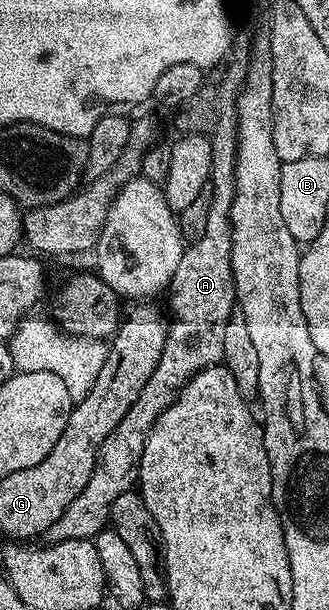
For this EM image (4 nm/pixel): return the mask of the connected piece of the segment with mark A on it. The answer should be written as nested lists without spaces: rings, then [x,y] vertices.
[[[232,97],[220,99],[217,108],[217,125],[211,131],[213,144],[213,173],[211,175],[211,212],[207,215],[207,228],[203,236],[192,239],[183,252],[183,260],[179,260],[179,268],[175,268],[175,276],[171,283],[173,295],[169,298],[168,309],[171,321],[167,332],[167,344],[163,348],[163,356],[159,356],[159,364],[155,364],[155,372],[151,372],[151,380],[143,384],[143,392],[131,408],[127,408],[127,416],[115,424],[115,432],[103,440],[97,453],[97,463],[93,475],[87,480],[87,488],[71,500],[67,512],[59,516],[47,531],[49,542],[63,540],[90,540],[96,538],[99,531],[106,529],[109,522],[111,504],[123,492],[127,492],[137,482],[137,470],[141,466],[141,457],[147,436],[159,418],[177,398],[177,394],[193,375],[199,373],[204,366],[221,362],[223,356],[223,328],[237,306],[237,289],[235,276],[231,268],[231,200],[233,199],[233,172],[237,159],[237,120],[235,102]]]

